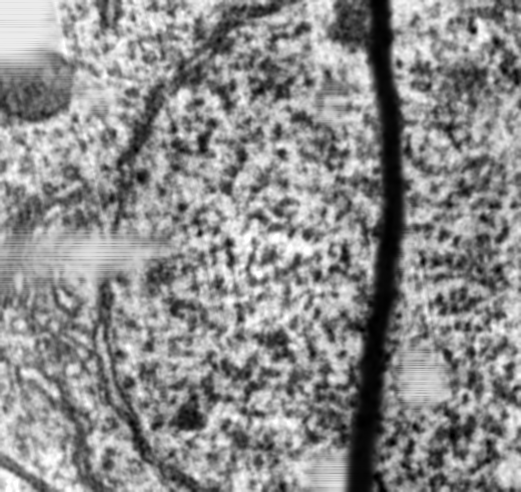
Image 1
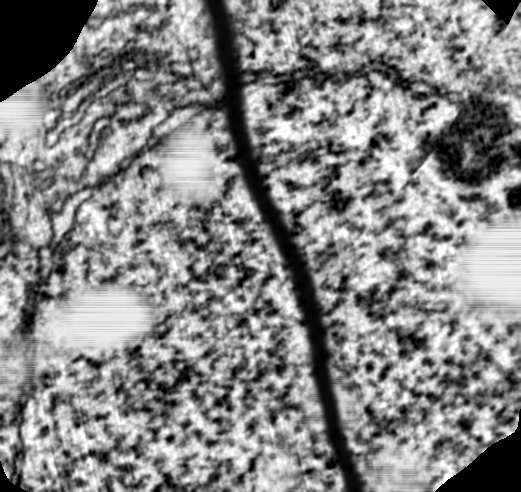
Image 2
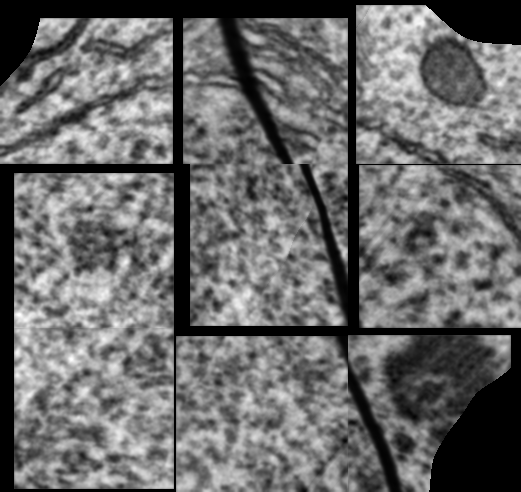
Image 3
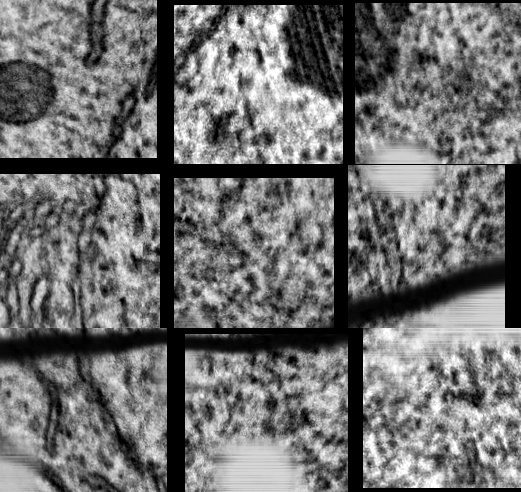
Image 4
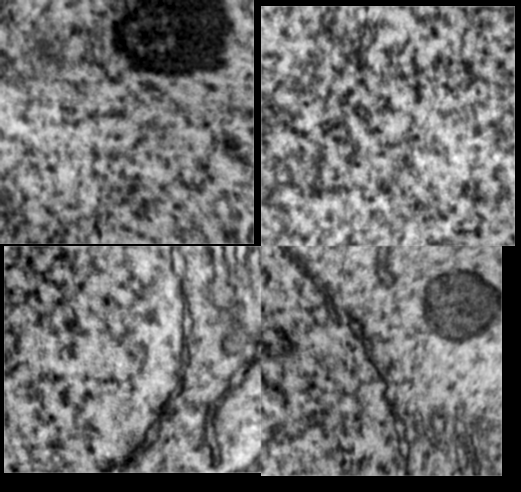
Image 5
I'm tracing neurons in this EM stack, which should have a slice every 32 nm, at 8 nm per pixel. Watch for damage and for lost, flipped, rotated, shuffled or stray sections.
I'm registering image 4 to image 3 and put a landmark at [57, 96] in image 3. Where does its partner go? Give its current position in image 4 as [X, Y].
[111, 472]

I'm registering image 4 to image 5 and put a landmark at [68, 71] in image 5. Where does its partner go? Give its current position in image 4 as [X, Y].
[442, 101]

